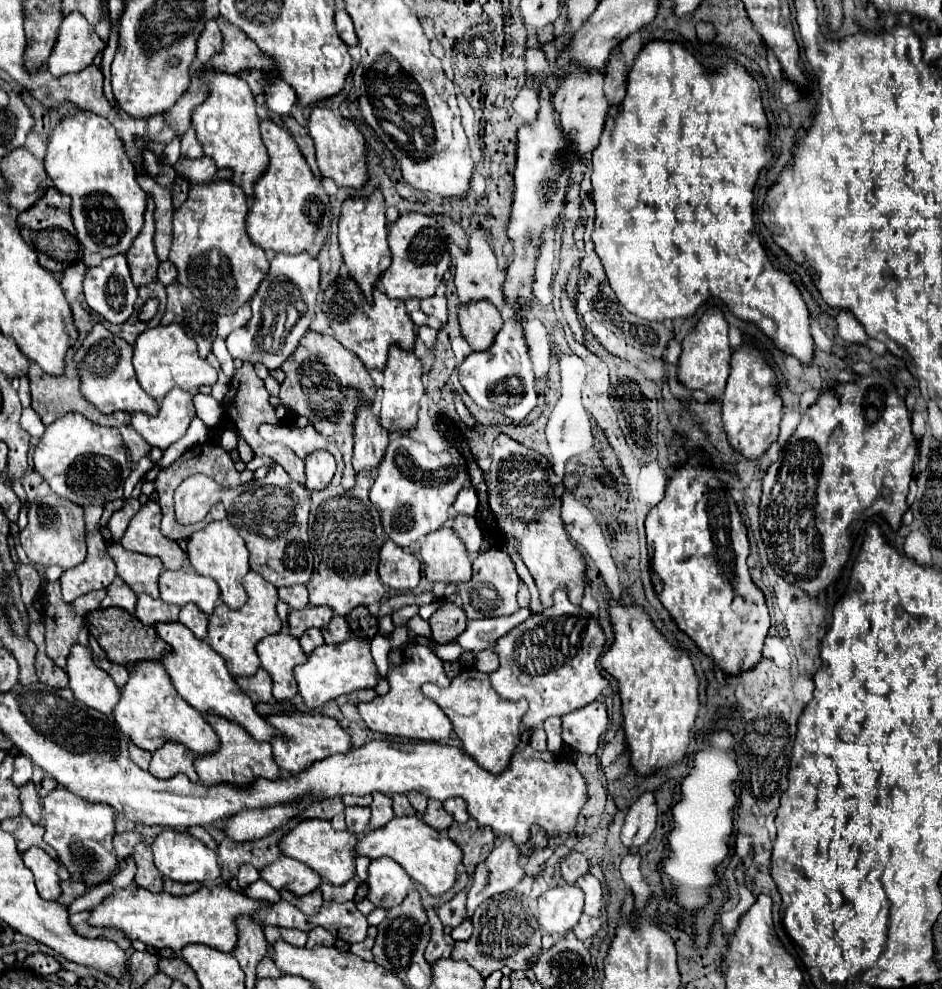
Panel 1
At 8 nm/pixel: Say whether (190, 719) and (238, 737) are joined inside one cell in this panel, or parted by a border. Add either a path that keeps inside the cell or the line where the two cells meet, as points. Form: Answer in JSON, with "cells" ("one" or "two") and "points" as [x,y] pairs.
{"cells":"two","points":[[197,755],[209,754],[219,750],[218,735],[214,732],[212,726],[208,724],[204,715]]}

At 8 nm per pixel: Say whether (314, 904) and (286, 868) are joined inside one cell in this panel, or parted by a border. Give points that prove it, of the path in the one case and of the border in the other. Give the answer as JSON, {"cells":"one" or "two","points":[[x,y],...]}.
{"cells":"two","points":[[280,891],[287,890],[290,891],[294,896],[305,896],[310,894],[310,892],[316,890],[316,888],[320,887]]}

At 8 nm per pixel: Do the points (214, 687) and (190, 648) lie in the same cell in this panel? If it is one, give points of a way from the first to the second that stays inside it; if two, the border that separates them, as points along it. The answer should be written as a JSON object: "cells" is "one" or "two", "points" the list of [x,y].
{"cells":"one","points":[[197,666]]}

